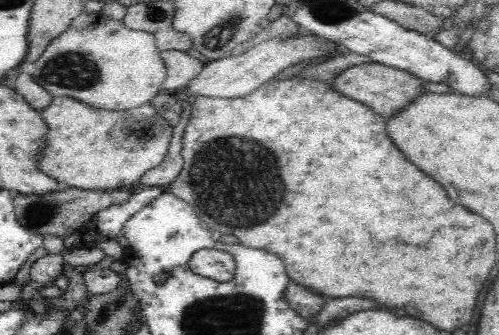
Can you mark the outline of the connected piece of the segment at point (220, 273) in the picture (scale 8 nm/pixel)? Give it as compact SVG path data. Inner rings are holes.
M214 248L198 249L190 263L190 270L202 277L210 277L214 281L232 281L236 273L236 261L231 254Z

